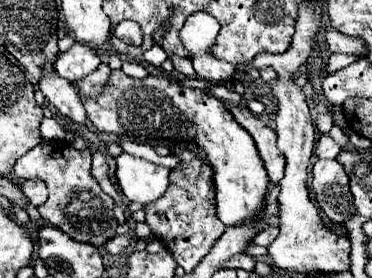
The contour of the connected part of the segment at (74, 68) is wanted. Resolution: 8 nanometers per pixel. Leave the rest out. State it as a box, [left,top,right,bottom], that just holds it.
[55,42,101,82]

